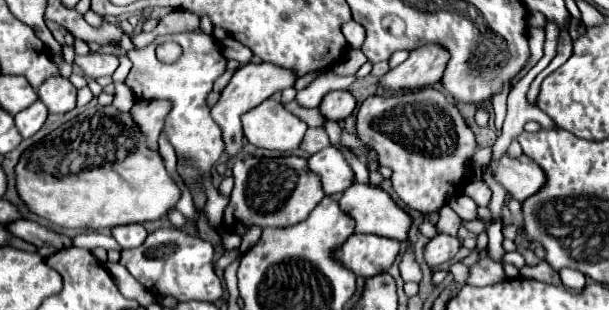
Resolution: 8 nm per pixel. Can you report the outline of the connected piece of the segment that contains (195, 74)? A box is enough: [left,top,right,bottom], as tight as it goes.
[126,31,226,229]

